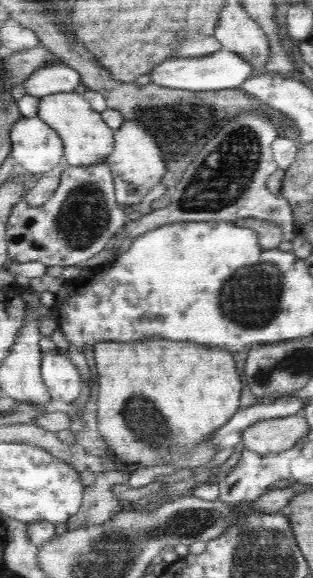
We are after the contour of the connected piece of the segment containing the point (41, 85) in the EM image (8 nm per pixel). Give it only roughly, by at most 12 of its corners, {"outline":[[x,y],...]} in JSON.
{"outline":[[61,61],[35,69],[21,84],[41,98],[69,93],[77,70]]}

